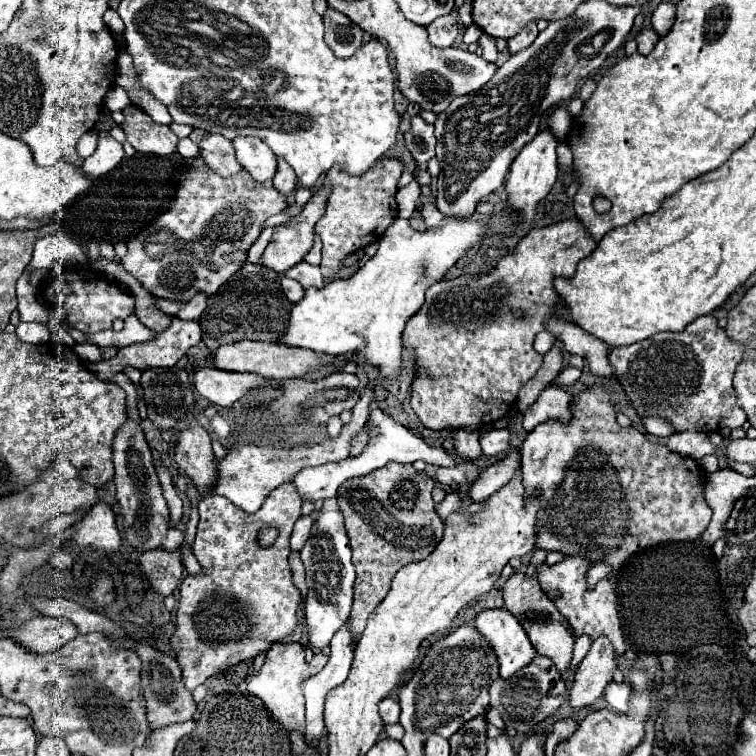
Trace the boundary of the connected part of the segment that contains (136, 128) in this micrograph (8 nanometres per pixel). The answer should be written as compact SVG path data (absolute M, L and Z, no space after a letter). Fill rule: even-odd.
M129 105L127 109L123 109L123 115L125 121L121 123L121 129L127 141L135 147L135 151L143 155L159 155L159 157L175 153L179 139L167 125L155 123L137 105Z

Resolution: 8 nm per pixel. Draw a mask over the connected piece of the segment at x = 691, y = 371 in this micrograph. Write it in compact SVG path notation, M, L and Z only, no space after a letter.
M705 315L695 319L683 333L659 333L653 335L651 339L627 345L627 347L617 347L611 349L609 359L619 375L619 381L623 385L627 401L633 405L635 411L645 413L645 415L659 415L665 417L675 425L677 431L687 431L687 429L697 429L697 431L719 431L719 429L735 429L743 427L745 413L737 405L737 397L733 391L733 375L737 365L745 357L745 347L737 341L731 341L717 325L717 319L713 315Z

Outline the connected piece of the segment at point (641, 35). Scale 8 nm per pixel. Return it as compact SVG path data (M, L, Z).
M641 27L639 33L637 33L637 37L635 37L635 41L637 41L637 45L639 45L637 51L639 51L641 55L651 53L653 47L655 47L655 43L657 43L657 39L659 39L659 35L657 35L657 31L655 31L653 27Z

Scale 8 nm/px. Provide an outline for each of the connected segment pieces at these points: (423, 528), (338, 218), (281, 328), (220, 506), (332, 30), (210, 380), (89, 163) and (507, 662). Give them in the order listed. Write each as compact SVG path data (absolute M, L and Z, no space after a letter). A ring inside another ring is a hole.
M391 463L383 469L371 471L369 475L355 477L339 487L339 509L345 517L345 531L357 571L355 603L349 617L353 647L365 629L367 617L387 595L395 573L407 563L425 559L441 541L443 521L435 513L435 503L431 499L433 487L435 481L427 473L415 471L413 465L399 463Z
M397 155L383 157L375 169L367 169L367 173L361 173L359 177L351 177L349 173L343 173L339 165L335 169L329 169L325 179L331 181L333 191L327 201L327 211L323 219L319 219L315 231L323 241L323 261L321 261L321 273L327 279L333 279L339 269L341 261L349 257L351 253L363 249L365 245L371 245L379 241L379 237L385 233L385 229L395 221L397 217L397 181L403 173L403 161Z
M245 263L243 269L231 277L231 281L227 281L213 297L209 297L207 309L199 319L203 343L207 345L207 349L215 351L225 343L235 343L241 339L269 343L277 341L287 329L289 311L293 307L283 295L279 279L281 275L267 267Z
M291 483L277 487L263 503L263 507L249 515L235 507L229 499L221 495L211 495L201 499L199 503L199 527L193 541L193 553L201 565L197 575L187 575L179 587L179 609L177 609L177 627L171 637L171 645L177 653L177 661L183 671L183 683L189 691L197 685L205 683L209 677L217 675L221 669L251 661L261 653L267 653L269 647L277 641L289 637L297 627L297 607L301 603L301 595L291 581L289 569L289 537L295 521L301 517L301 497ZM263 527L277 527L277 541L263 549L257 545L257 533Z
M327 9L325 21L325 43L337 57L351 57L361 47L363 31L343 13Z
M215 367L195 371L195 389L201 397L219 407L231 407L255 389L283 389L285 383L287 379L263 379L255 373L231 373Z
M103 135L103 137L99 137L97 151L85 159L81 171L91 179L99 177L99 175L105 175L111 169L115 169L123 157L125 157L125 151L123 151L121 143L117 143L109 135Z
M507 609L481 611L471 623L493 645L499 657L499 669L503 679L513 677L537 655L527 633Z

